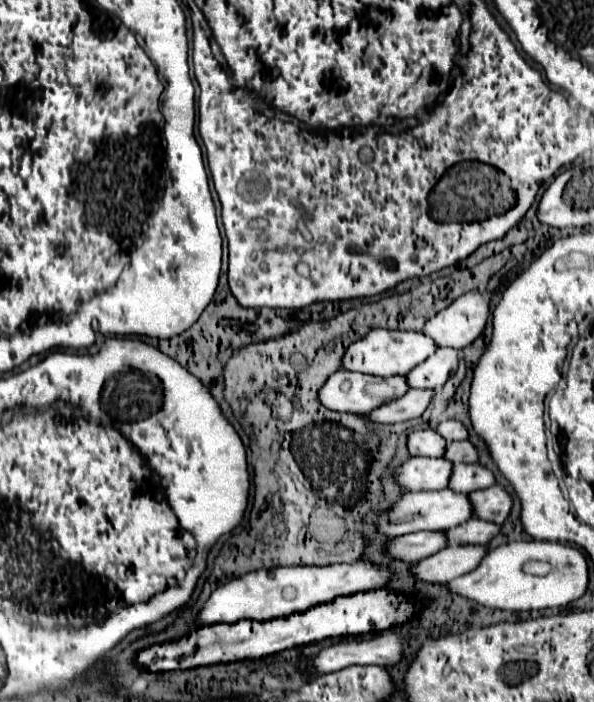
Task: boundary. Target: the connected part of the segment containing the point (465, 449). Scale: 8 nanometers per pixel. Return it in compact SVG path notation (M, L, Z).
M463 440L463 442L451 442L447 446L447 452L445 452L445 458L451 460L453 464L457 462L477 462L479 460L479 450L469 442L469 440Z

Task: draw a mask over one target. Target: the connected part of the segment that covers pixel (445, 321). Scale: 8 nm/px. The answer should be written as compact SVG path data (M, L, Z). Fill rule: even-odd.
M471 290L437 312L437 316L425 324L425 334L431 336L437 346L465 348L481 336L487 318L489 298L481 290Z

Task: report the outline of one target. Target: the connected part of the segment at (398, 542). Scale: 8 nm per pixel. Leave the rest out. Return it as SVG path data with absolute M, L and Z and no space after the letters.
M413 532L407 536L397 536L391 544L389 544L389 554L405 560L405 562L419 562L435 552L439 552L441 548L445 548L449 544L447 532Z

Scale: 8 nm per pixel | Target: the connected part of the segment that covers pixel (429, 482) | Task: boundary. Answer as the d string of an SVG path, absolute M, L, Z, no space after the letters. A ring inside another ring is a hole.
M415 456L415 458L409 458L397 470L397 482L409 492L439 490L439 488L447 488L451 472L453 472L453 464L443 458Z

